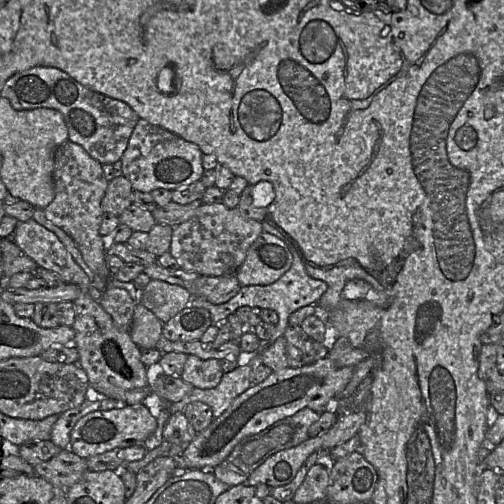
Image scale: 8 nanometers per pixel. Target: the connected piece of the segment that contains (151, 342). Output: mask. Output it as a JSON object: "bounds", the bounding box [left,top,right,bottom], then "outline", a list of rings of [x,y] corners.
{"bounds":[129,303,162,349],"outline":[[[137,303],[129,335],[140,349],[154,349],[162,337],[162,324],[153,312]]]}

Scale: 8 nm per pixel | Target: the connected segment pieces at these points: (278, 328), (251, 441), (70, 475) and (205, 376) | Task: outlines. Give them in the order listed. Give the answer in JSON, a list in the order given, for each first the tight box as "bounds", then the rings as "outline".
[{"bounds":[189,254,327,343],"outline":[[[293,254],[290,269],[272,284],[241,287],[240,291],[233,298],[223,304],[212,304],[203,298],[193,296],[189,304],[207,309],[211,315],[213,324],[226,320],[230,314],[235,313],[237,309],[243,306],[274,310],[278,314],[278,323],[275,325],[275,332],[269,340],[269,342],[272,343],[284,335],[289,325],[288,319],[293,312],[304,306],[317,305],[326,290],[327,284],[322,280],[310,277],[305,270],[300,256]]]},{"bounds":[212,408,321,486],"outline":[[[310,408],[299,410],[294,415],[281,419],[265,430],[243,438],[229,456],[212,469],[215,477],[228,486],[245,484],[254,470],[275,453],[292,448],[309,438],[309,427],[319,419],[321,413]]]},{"bounds":[34,449,88,492],"outline":[[[64,449],[48,461],[34,466],[35,473],[56,489],[67,492],[88,471],[86,459]]]},{"bounds":[181,355,223,389],"outline":[[[188,355],[181,378],[195,388],[211,389],[220,383],[223,374],[220,360],[202,360],[197,356]]]}]

